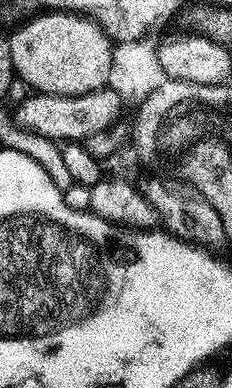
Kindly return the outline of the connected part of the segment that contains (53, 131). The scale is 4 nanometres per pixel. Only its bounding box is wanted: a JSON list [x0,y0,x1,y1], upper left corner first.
[20,89,123,141]

